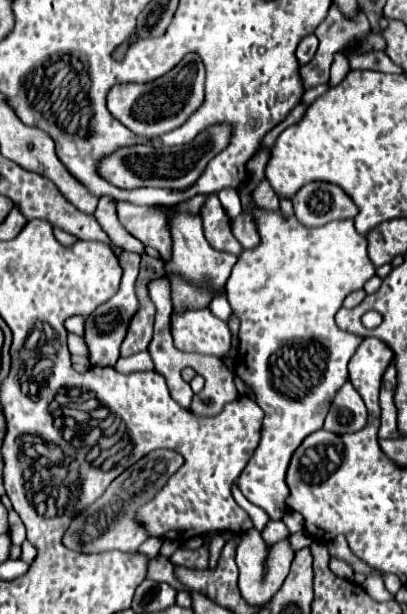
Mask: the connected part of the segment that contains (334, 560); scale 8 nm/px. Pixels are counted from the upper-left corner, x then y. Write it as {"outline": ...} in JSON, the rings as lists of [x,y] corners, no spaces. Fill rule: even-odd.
{"outline":[[[330,557],[330,569],[334,575],[342,577],[342,579],[350,579],[352,577],[352,565],[346,563],[344,559],[338,559],[338,557]]]}

